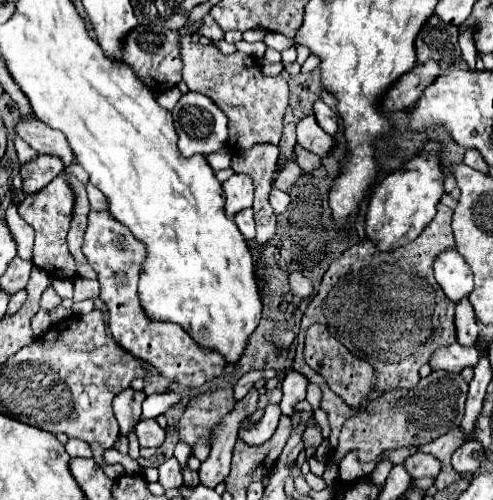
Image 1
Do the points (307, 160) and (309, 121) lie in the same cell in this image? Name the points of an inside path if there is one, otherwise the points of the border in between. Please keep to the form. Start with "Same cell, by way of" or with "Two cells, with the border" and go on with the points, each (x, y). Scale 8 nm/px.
Two cells, with the border (297, 142), (321, 158)

